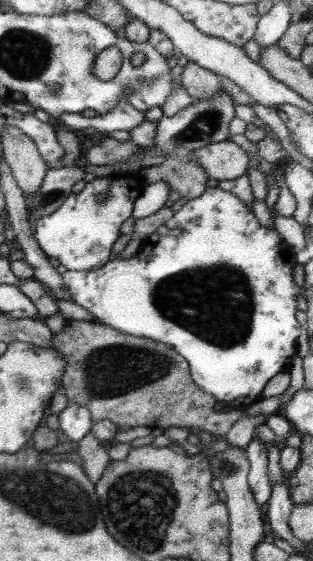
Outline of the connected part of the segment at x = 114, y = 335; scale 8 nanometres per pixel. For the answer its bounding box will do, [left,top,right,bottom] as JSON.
[41,312,243,438]

